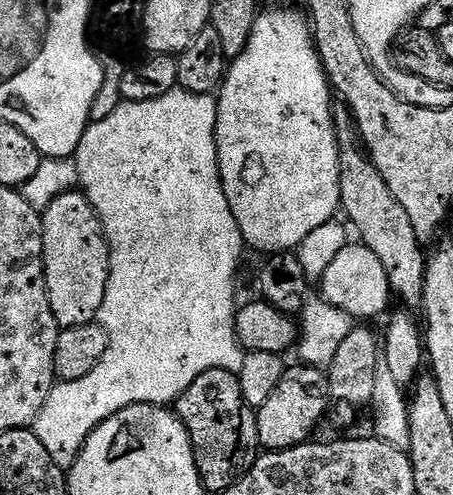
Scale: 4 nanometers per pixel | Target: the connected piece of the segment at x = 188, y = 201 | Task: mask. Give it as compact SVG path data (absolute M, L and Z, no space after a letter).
M178 88L165 92L165 96L157 96L157 100L141 100L140 102L120 102L119 107L105 120L91 122L87 130L81 136L81 144L70 158L44 158L37 168L37 176L29 180L21 187L21 193L25 200L34 210L44 211L57 200L59 196L67 193L69 188L80 186L82 193L87 195L89 204L97 212L97 216L103 225L103 231L109 244L111 253L111 267L109 268L109 284L105 288L105 300L101 304L98 325L105 328L109 348L105 348L105 356L101 356L101 364L89 372L89 376L81 376L81 380L72 382L56 381L55 387L49 392L45 400L45 408L41 408L33 427L37 440L45 444L45 452L53 456L57 468L70 471L71 465L77 460L81 448L87 443L87 437L105 420L109 420L117 412L121 412L130 406L137 404L149 404L150 406L170 407L185 393L189 384L197 380L210 370L224 370L239 375L243 363L244 348L237 340L235 331L235 284L237 278L230 266L243 258L245 243L241 238L241 228L237 228L237 220L233 220L233 208L229 208L229 200L225 200L225 188L221 184L221 172L217 160L217 108L219 103L215 94L194 94L188 90Z

